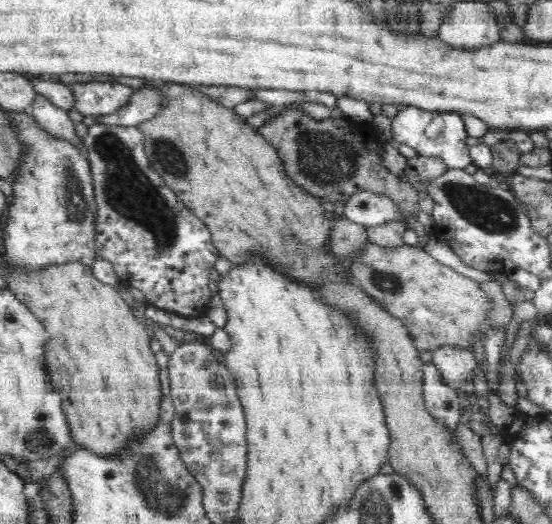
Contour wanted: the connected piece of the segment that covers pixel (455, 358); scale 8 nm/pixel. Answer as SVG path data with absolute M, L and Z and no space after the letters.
M457 346L437 348L432 352L432 361L439 369L441 379L459 392L462 391L467 378L472 378L473 370L481 366L472 352Z

